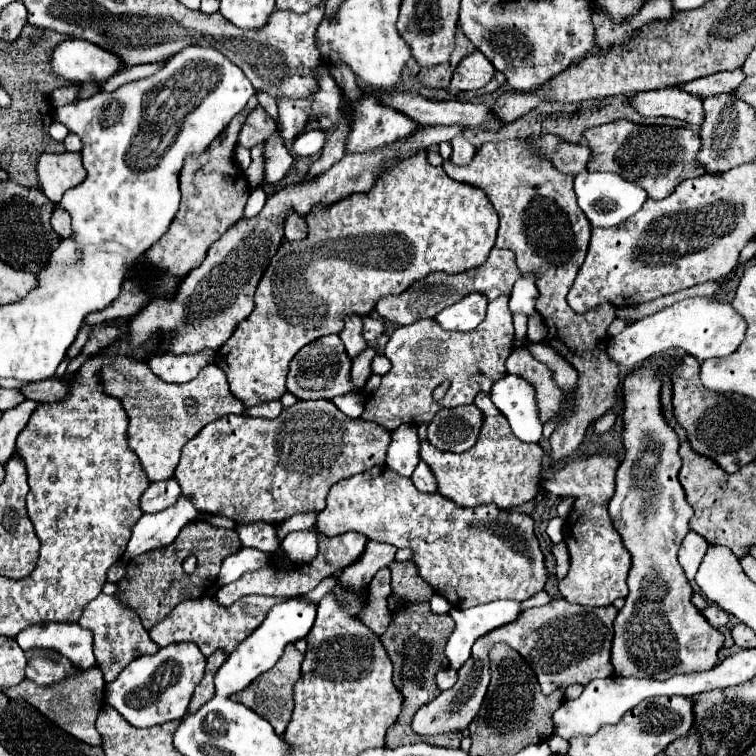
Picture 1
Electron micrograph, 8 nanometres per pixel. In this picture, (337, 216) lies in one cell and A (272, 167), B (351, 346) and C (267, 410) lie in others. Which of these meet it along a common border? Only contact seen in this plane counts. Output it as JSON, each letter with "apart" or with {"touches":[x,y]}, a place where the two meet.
{"A":"apart","B":{"touches":[348,316]},"C":{"touches":[262,403]}}

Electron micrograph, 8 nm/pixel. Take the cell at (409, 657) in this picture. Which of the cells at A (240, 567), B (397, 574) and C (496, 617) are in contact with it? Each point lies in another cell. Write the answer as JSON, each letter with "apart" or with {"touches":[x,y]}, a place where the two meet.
{"A":"apart","B":{"touches":[416,601]},"C":{"touches":[448,638]}}

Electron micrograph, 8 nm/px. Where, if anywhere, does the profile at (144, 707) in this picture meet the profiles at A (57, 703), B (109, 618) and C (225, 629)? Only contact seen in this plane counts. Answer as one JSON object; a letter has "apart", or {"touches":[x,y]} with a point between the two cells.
{"A":{"touches":[103,693]},"B":{"touches":[130,662]},"C":{"touches":[186,641]}}

